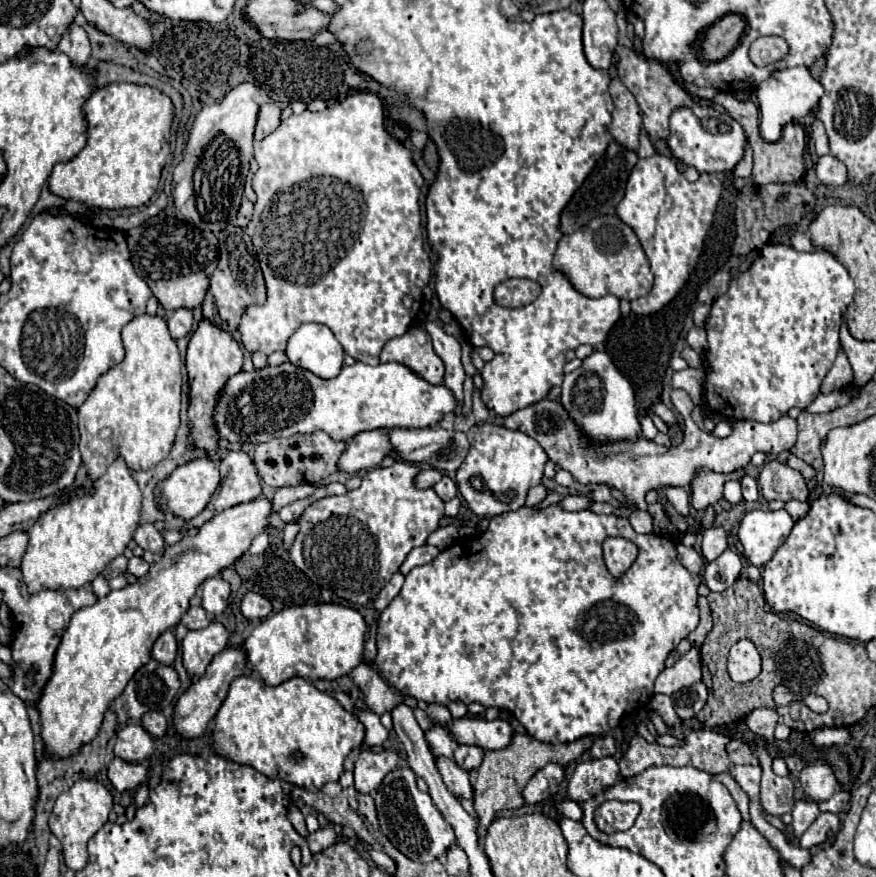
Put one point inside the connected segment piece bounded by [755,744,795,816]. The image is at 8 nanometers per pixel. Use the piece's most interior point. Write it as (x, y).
(777, 798)

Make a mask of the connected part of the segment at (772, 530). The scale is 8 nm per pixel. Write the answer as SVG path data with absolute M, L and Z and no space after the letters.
M785 510L777 512L747 512L739 524L739 542L743 546L743 554L747 560L761 568L765 566L777 552L777 548L787 540L793 528L793 520Z

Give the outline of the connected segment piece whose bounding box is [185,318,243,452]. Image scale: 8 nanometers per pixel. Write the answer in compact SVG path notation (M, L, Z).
M201 318L201 322L199 322L197 330L193 332L189 346L187 346L185 366L187 366L189 384L191 384L191 392L189 392L189 424L193 426L191 440L199 448L215 452L217 442L219 442L219 434L215 432L215 428L211 424L211 408L215 404L215 396L219 396L219 388L223 388L223 384L231 376L241 372L241 366L243 366L241 346L237 344L237 340L229 332L221 330L211 320Z

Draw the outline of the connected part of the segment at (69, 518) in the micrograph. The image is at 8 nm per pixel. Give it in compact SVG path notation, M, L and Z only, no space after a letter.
M115 460L107 474L101 476L95 482L87 482L95 488L93 496L73 496L63 506L53 508L39 516L35 526L29 530L29 544L21 562L21 574L23 582L27 586L29 594L37 594L41 590L77 590L85 584L93 582L97 574L105 570L105 566L121 556L127 548L127 544L133 538L133 532L139 524L139 510L141 510L141 492L137 488L137 482L131 476L131 470L123 464L123 460Z

